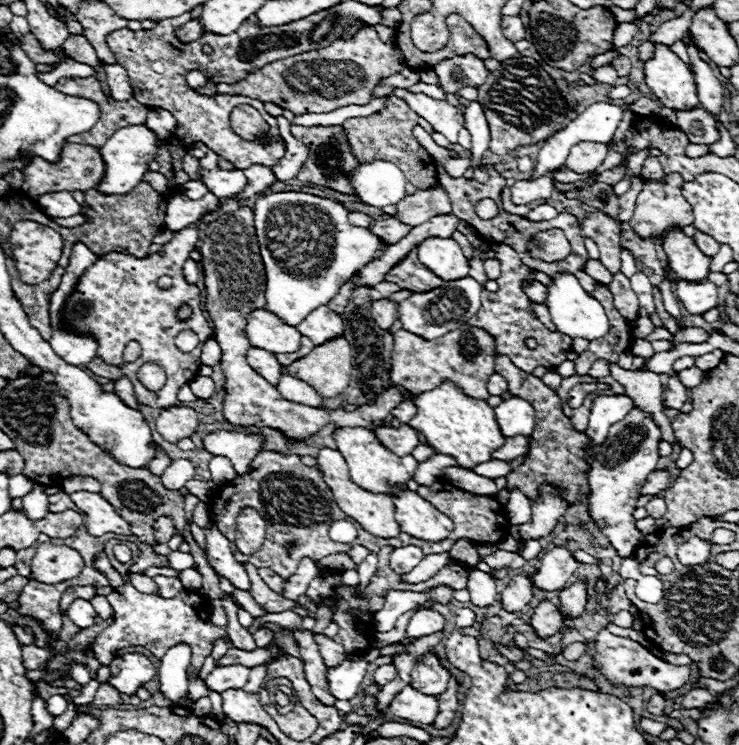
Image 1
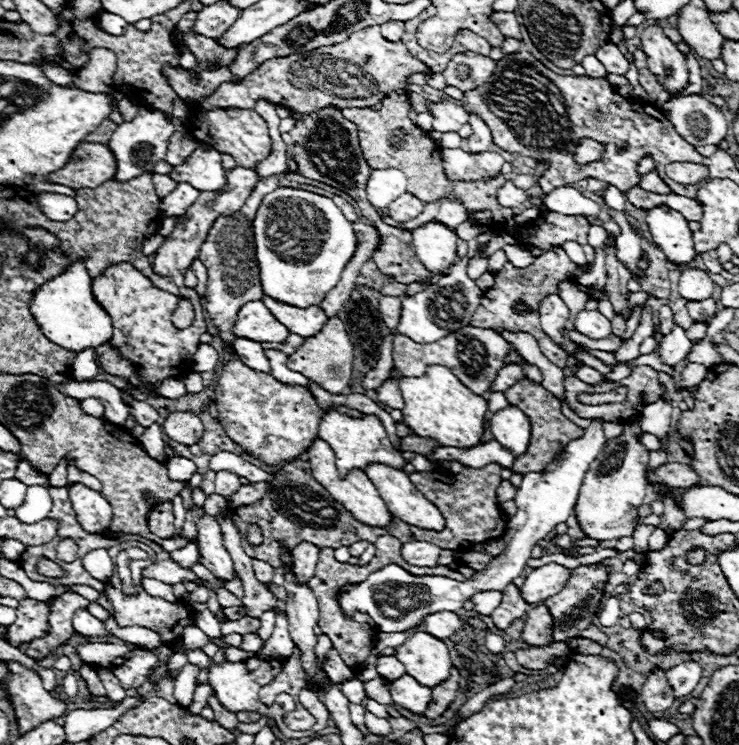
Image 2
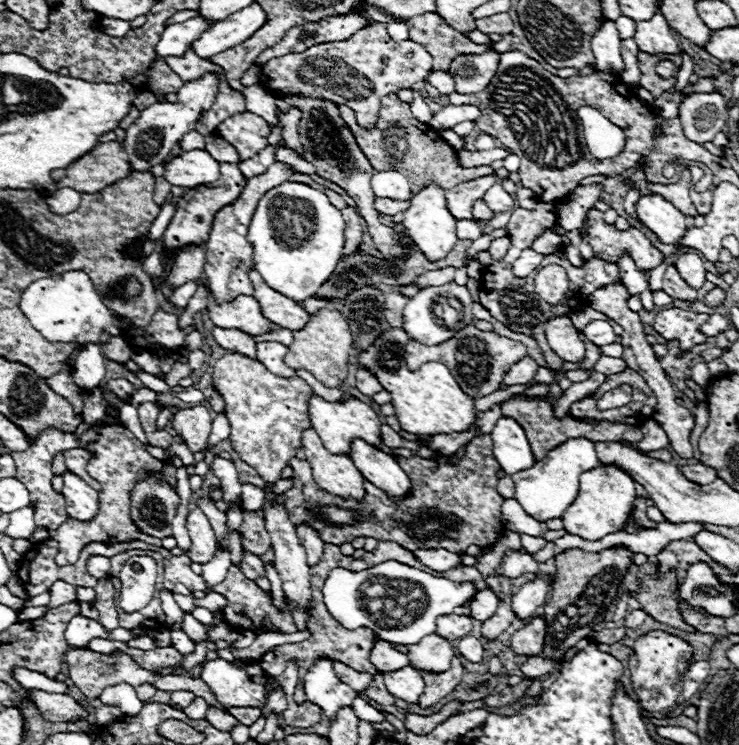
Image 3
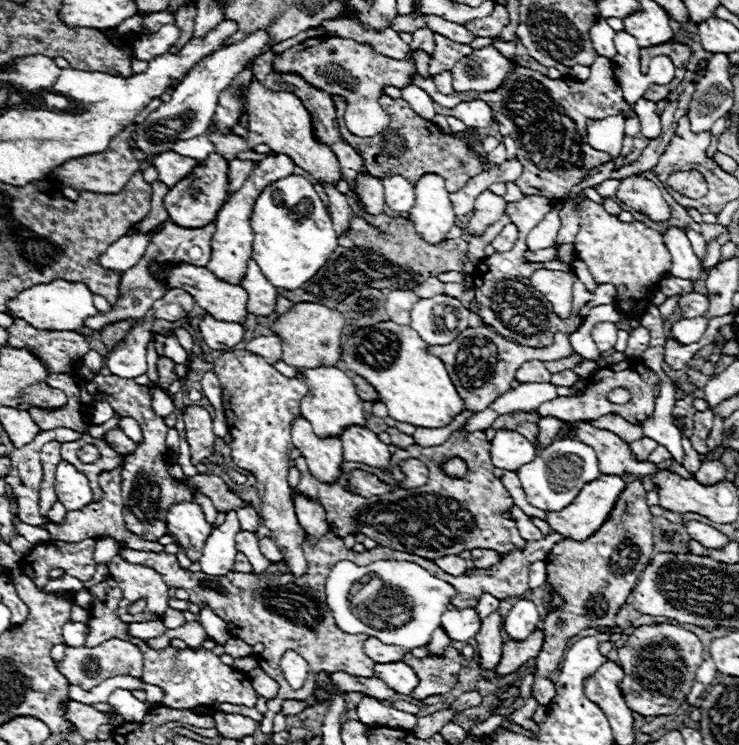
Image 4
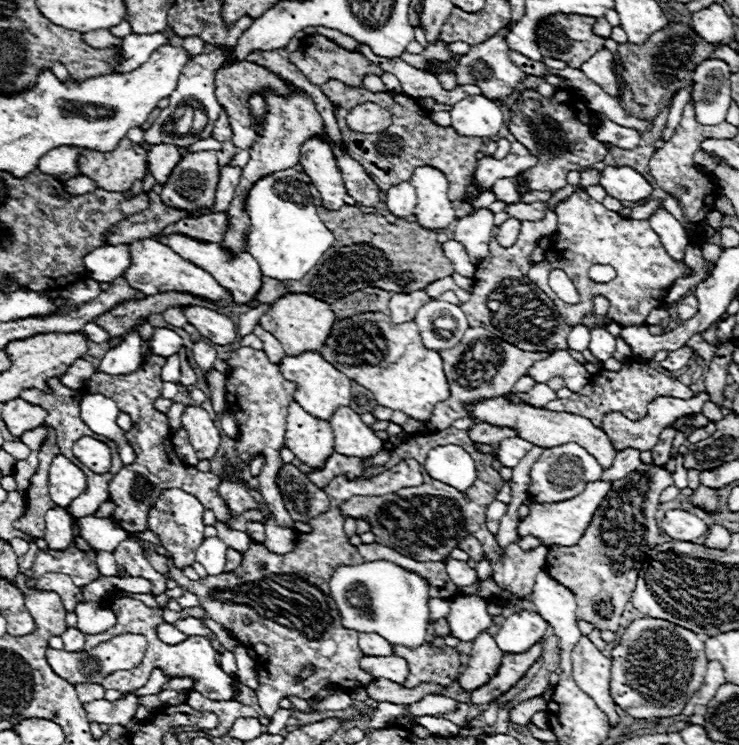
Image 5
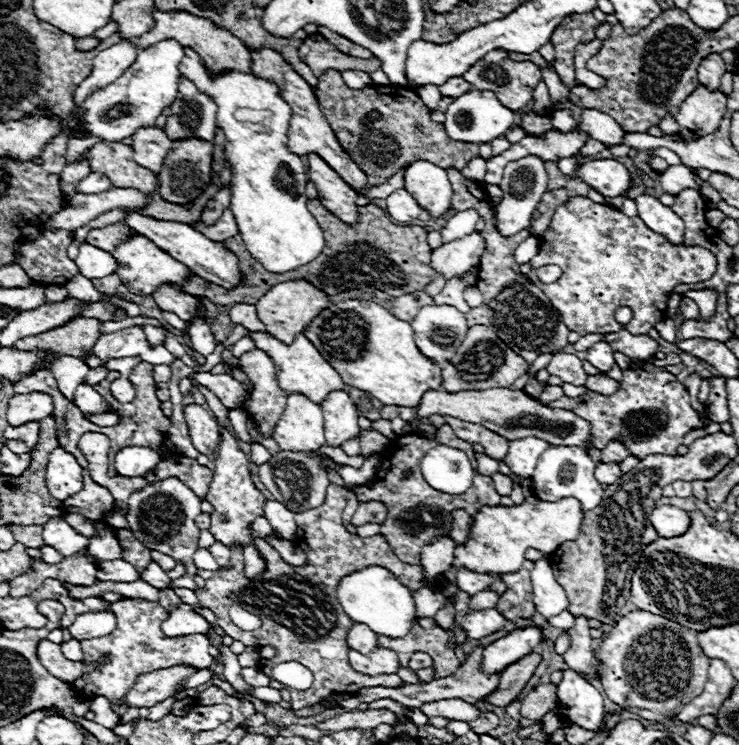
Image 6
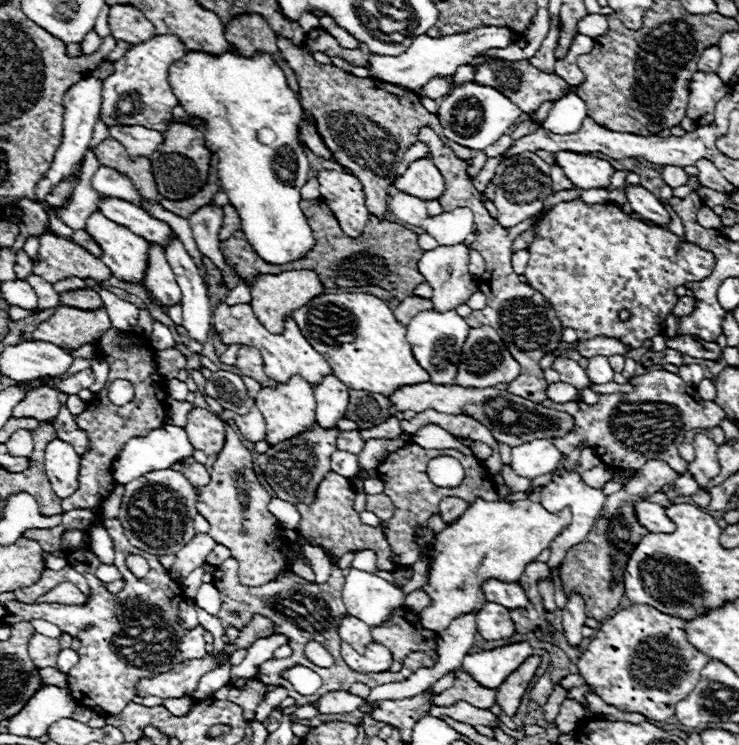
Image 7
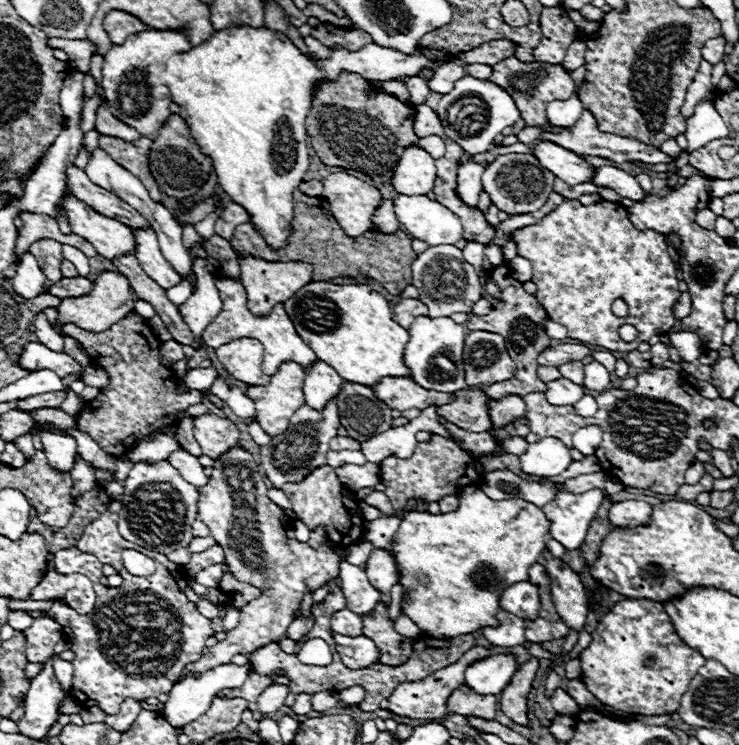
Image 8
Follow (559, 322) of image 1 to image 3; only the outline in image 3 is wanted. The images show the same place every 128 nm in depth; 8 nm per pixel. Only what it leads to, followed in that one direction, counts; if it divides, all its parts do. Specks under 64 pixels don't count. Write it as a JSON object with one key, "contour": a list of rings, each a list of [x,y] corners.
{"contour":[[[592,321],[582,332],[584,332],[586,338],[588,338],[590,342],[594,342],[596,346],[606,346],[606,344],[614,344],[614,342],[616,342],[616,334],[608,321]]]}

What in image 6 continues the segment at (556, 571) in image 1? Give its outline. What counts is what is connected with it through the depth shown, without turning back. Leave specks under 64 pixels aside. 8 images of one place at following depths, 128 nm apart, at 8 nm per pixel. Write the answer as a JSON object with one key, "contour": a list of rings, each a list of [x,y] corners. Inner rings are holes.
{"contour":[[[564,610],[559,615],[547,619],[547,622],[557,628],[568,630],[574,626],[574,617],[568,610]],[[540,628],[514,630],[508,636],[486,646],[484,658],[480,664],[484,674],[500,674],[506,666],[510,666],[512,662],[518,662],[520,658],[530,654],[532,648],[542,642],[540,632],[542,632]]]}

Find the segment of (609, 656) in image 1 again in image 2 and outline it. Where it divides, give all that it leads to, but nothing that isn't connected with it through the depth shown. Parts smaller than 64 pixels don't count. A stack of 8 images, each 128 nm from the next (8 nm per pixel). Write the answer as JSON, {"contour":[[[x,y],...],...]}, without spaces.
{"contour":[[[684,662],[684,664],[670,668],[666,676],[668,676],[668,682],[670,682],[676,698],[682,698],[682,696],[690,694],[696,688],[696,684],[700,682],[702,666],[698,662]]]}

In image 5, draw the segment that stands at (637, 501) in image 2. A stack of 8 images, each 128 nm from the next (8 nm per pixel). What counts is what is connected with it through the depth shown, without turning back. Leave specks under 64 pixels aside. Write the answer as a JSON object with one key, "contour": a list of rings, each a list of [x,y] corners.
{"contour":[[[588,482],[588,486],[584,488],[582,494],[564,500],[564,502],[550,502],[550,504],[538,504],[538,502],[530,502],[530,514],[526,518],[522,518],[518,522],[518,536],[534,536],[538,538],[546,548],[550,546],[574,546],[582,534],[586,532],[588,524],[592,522],[592,516],[596,512],[596,508],[600,506],[600,502],[604,500],[604,494],[610,492],[612,482]]]}

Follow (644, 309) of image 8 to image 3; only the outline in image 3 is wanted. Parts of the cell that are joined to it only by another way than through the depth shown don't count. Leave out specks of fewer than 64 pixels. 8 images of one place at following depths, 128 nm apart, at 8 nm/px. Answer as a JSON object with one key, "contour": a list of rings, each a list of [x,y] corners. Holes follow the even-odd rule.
{"contour":[[[596,208],[588,212],[586,238],[594,250],[594,258],[618,264],[618,260],[628,254],[640,272],[656,268],[664,258],[640,228],[616,230],[614,224],[604,222],[604,214]],[[552,264],[546,268],[540,268],[534,278],[534,288],[546,300],[550,306],[558,306],[568,296],[568,276],[564,274],[564,268]]]}

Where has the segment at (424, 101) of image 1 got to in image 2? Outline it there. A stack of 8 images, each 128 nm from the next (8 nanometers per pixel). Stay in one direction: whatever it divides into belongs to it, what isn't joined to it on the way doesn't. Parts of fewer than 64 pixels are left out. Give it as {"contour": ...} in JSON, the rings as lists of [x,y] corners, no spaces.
{"contour":[[[428,102],[428,108],[434,114],[432,130],[434,132],[458,132],[462,124],[468,122],[468,112],[460,104],[452,102]]]}

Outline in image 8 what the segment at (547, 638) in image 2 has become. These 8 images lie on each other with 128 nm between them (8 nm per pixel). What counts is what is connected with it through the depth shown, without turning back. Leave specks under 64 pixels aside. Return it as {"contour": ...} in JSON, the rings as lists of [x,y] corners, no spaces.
{"contour":[[[538,658],[528,660],[516,670],[512,682],[500,694],[502,712],[520,726],[528,726],[528,692],[532,688],[536,670],[538,670]]]}

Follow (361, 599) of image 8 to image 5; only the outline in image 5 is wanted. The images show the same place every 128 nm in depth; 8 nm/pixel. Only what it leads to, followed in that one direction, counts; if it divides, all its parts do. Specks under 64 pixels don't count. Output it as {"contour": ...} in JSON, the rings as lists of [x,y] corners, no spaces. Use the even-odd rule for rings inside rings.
{"contour":[[[376,560],[358,566],[340,566],[330,580],[332,598],[338,604],[342,624],[350,630],[358,632],[376,632],[386,638],[390,644],[402,646],[420,646],[426,636],[426,624],[430,620],[428,614],[428,584],[418,574],[412,574],[400,568],[394,562]],[[358,588],[364,588],[366,600],[364,606],[354,606],[350,602],[350,594]]]}

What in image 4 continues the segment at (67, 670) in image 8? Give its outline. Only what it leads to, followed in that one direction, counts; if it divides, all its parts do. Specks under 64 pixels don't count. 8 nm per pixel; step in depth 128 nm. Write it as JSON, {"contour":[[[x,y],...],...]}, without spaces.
{"contour":[[[68,622],[64,624],[62,630],[62,638],[66,646],[84,646],[86,634],[88,634],[88,626],[82,622]]]}

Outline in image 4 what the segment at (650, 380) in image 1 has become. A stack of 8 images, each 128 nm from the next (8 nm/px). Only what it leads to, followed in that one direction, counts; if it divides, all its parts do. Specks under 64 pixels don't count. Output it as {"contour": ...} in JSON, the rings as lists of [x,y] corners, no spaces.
{"contour":[[[486,326],[466,328],[464,332],[458,334],[458,338],[452,344],[430,346],[428,350],[430,354],[436,354],[444,362],[452,378],[452,384],[456,386],[456,392],[460,394],[460,398],[464,398],[464,410],[472,410],[472,412],[480,412],[488,408],[500,394],[508,392],[512,388],[510,384],[516,380],[516,370],[524,362],[532,358],[540,362],[560,360],[574,352],[566,334],[556,334],[554,342],[548,348],[528,348],[528,346],[520,346],[520,344],[512,344],[510,340],[504,340],[502,336],[494,334]]]}

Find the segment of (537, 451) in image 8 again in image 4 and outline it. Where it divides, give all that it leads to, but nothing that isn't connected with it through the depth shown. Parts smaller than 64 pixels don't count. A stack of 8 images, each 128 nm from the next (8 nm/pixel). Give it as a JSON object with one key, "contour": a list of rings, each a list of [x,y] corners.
{"contour":[[[498,430],[496,438],[492,440],[492,462],[496,468],[504,470],[518,470],[520,466],[532,462],[536,458],[536,450],[530,440],[526,440],[518,432]]]}

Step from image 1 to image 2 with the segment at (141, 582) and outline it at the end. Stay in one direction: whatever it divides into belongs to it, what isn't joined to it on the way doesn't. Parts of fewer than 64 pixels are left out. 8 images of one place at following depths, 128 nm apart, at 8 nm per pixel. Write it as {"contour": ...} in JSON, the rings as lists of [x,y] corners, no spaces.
{"contour":[[[144,578],[142,580],[142,588],[152,594],[152,596],[160,596],[164,600],[170,600],[170,602],[176,602],[178,598],[172,594],[172,586],[160,582],[160,580],[152,580],[152,578]]]}

